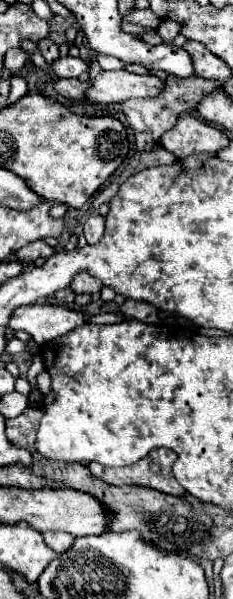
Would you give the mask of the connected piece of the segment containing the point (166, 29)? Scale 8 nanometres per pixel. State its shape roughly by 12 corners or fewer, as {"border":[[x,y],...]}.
{"border":[[163,20],[159,36],[165,42],[173,42],[179,36],[181,24],[175,20]]}

